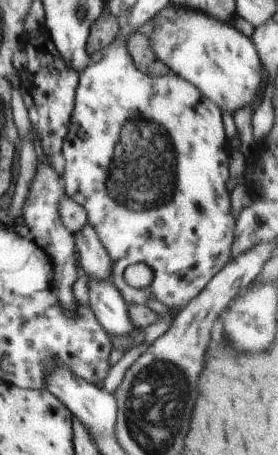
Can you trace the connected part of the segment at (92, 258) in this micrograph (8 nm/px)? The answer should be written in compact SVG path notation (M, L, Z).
M87 223L81 232L75 232L75 247L81 255L81 266L88 278L111 281L111 258L99 241L93 226Z

